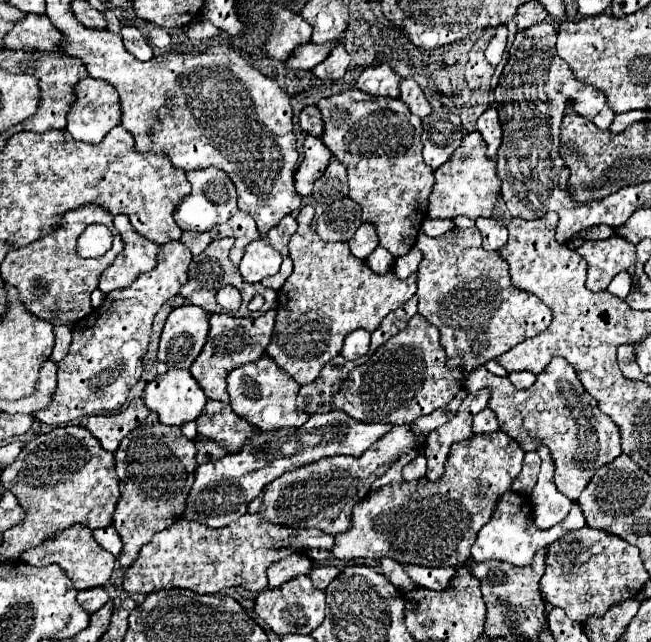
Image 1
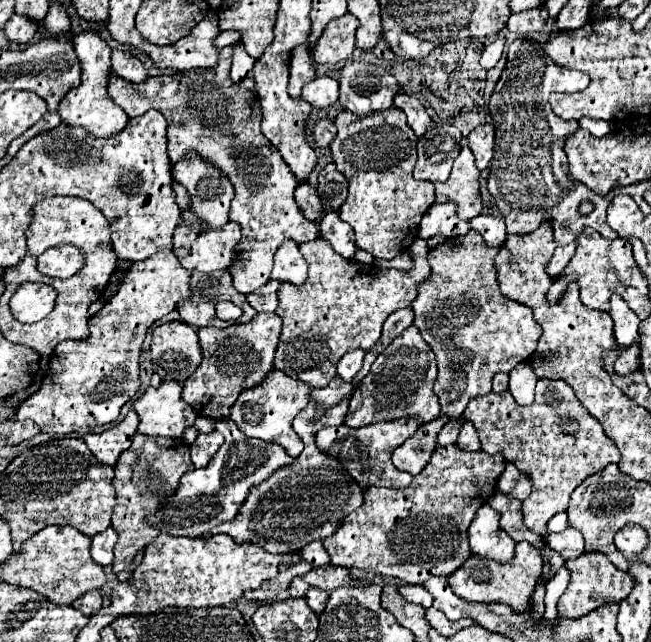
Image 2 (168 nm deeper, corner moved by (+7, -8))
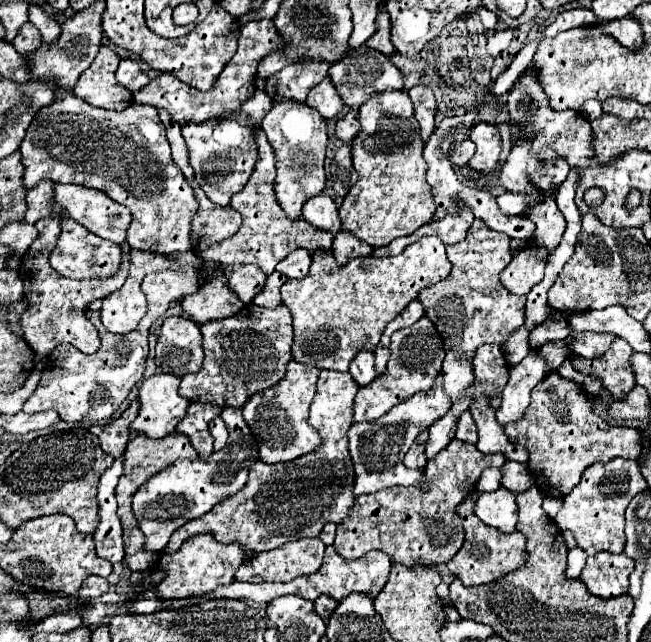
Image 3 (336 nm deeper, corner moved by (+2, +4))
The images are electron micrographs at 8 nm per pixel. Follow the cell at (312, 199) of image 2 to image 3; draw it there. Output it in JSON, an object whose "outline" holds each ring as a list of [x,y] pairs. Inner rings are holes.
{"outline":[[[316,195],[316,197],[308,197],[304,207],[302,207],[302,215],[304,219],[314,225],[314,227],[324,227],[330,233],[336,235],[338,227],[340,227],[340,217],[338,217],[338,207],[334,203],[332,197],[328,195]]]}

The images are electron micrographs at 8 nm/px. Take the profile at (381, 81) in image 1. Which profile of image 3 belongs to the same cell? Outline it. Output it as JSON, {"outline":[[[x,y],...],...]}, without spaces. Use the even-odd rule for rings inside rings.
{"outline":[[[356,49],[356,51],[350,51],[342,57],[342,61],[334,63],[328,71],[330,79],[334,81],[334,87],[338,89],[338,95],[342,97],[342,101],[356,109],[366,101],[370,99],[372,95],[380,93],[380,91],[386,91],[386,89],[402,89],[402,73],[400,69],[382,53],[374,51],[374,49]]]}

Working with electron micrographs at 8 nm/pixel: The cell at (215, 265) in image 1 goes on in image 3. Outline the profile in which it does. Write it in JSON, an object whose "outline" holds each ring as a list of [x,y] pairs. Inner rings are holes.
{"outline":[[[206,261],[202,265],[204,283],[200,285],[198,293],[182,297],[180,305],[196,323],[206,323],[212,319],[224,319],[238,313],[244,303],[238,301],[238,295],[226,285],[226,275],[220,263]]]}

